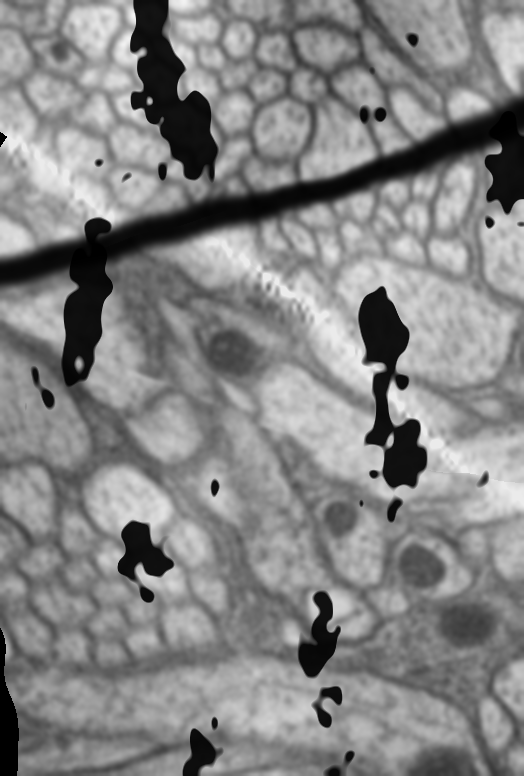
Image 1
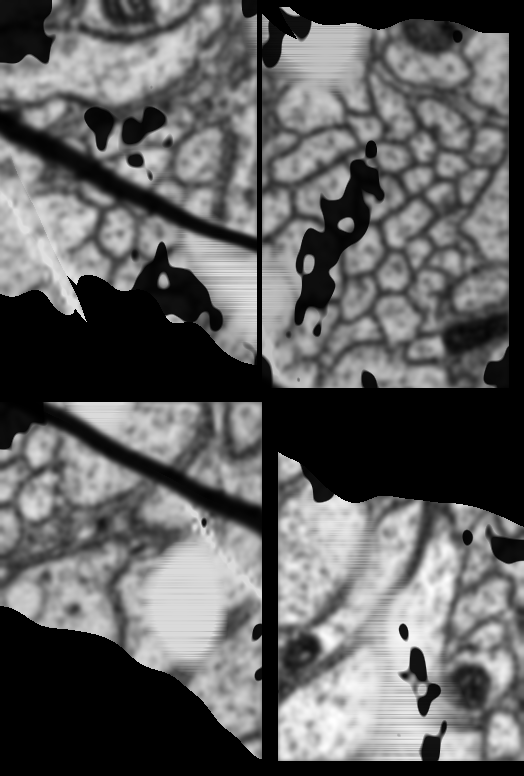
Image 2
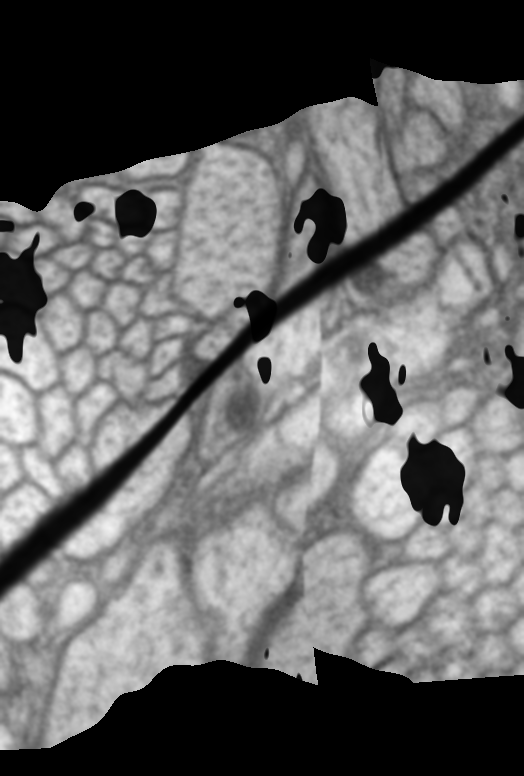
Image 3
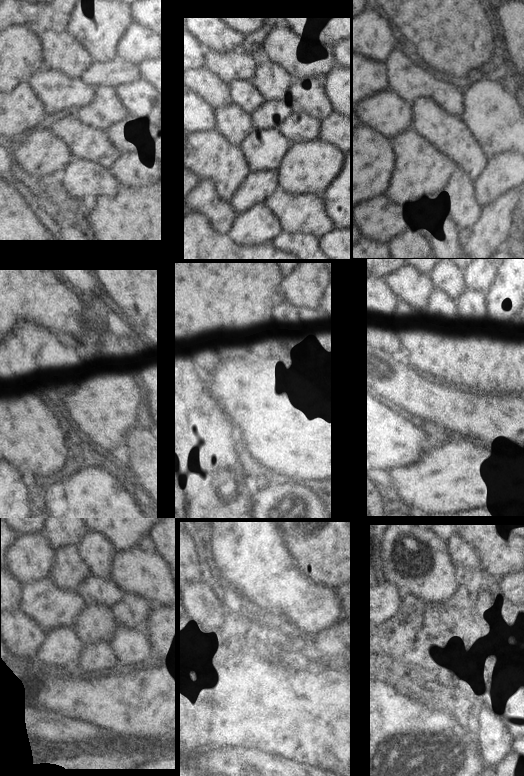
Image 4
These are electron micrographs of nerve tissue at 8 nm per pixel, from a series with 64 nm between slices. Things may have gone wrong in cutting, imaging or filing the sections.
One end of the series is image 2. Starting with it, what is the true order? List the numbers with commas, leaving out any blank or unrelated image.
2, 4, 3, 1

